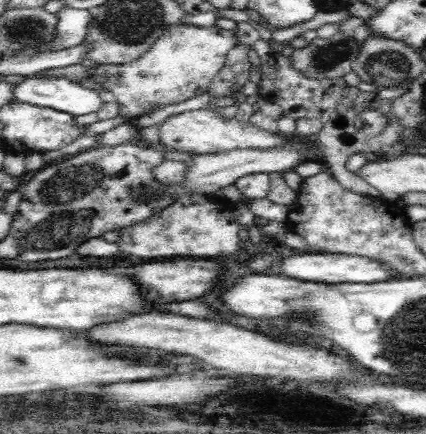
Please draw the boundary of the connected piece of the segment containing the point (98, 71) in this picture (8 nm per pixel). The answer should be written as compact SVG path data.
M171 25L169 30L165 30L162 36L149 48L149 51L135 61L135 63L123 64L98 64L93 68L93 81L99 83L111 91L115 101L119 103L118 115L127 117L126 123L131 123L151 113L151 107L156 105L156 109L167 105L177 104L186 99L191 99L208 91L208 88L218 71L223 69L230 49L237 44L237 34L235 30L227 31L221 27L197 28L191 26Z

